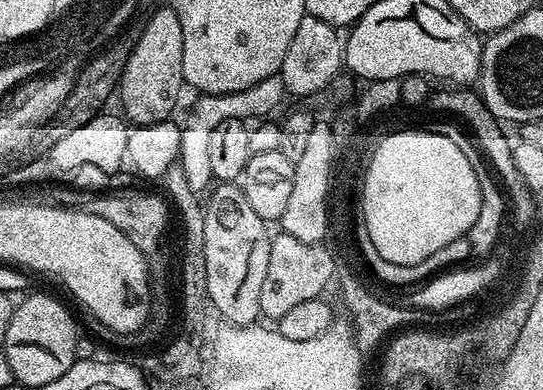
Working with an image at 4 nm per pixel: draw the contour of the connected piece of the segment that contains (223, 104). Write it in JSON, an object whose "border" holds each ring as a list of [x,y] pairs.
{"border":[[[273,75],[236,93],[228,93],[227,95],[199,94],[197,96],[198,100],[191,105],[190,112],[186,115],[186,123],[181,124],[180,153],[178,154],[178,163],[182,165],[188,179],[188,185],[194,192],[205,192],[215,182],[212,164],[208,162],[208,137],[212,137],[212,129],[216,129],[216,125],[220,125],[220,121],[228,121],[229,119],[254,121],[259,117],[273,116],[270,114],[281,105],[282,98],[286,99],[287,95],[281,78],[278,75]]]}

